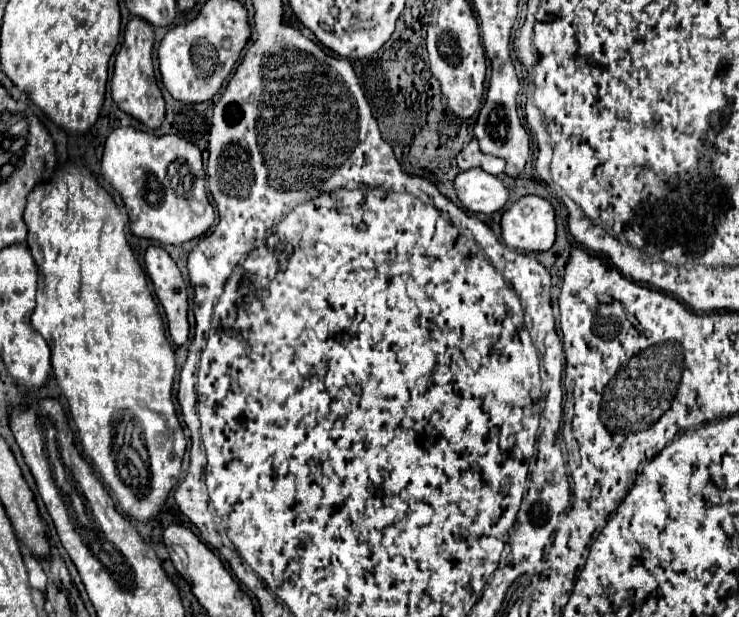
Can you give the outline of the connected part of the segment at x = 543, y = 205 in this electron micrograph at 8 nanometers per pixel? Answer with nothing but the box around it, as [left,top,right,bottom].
[501,196,557,252]

